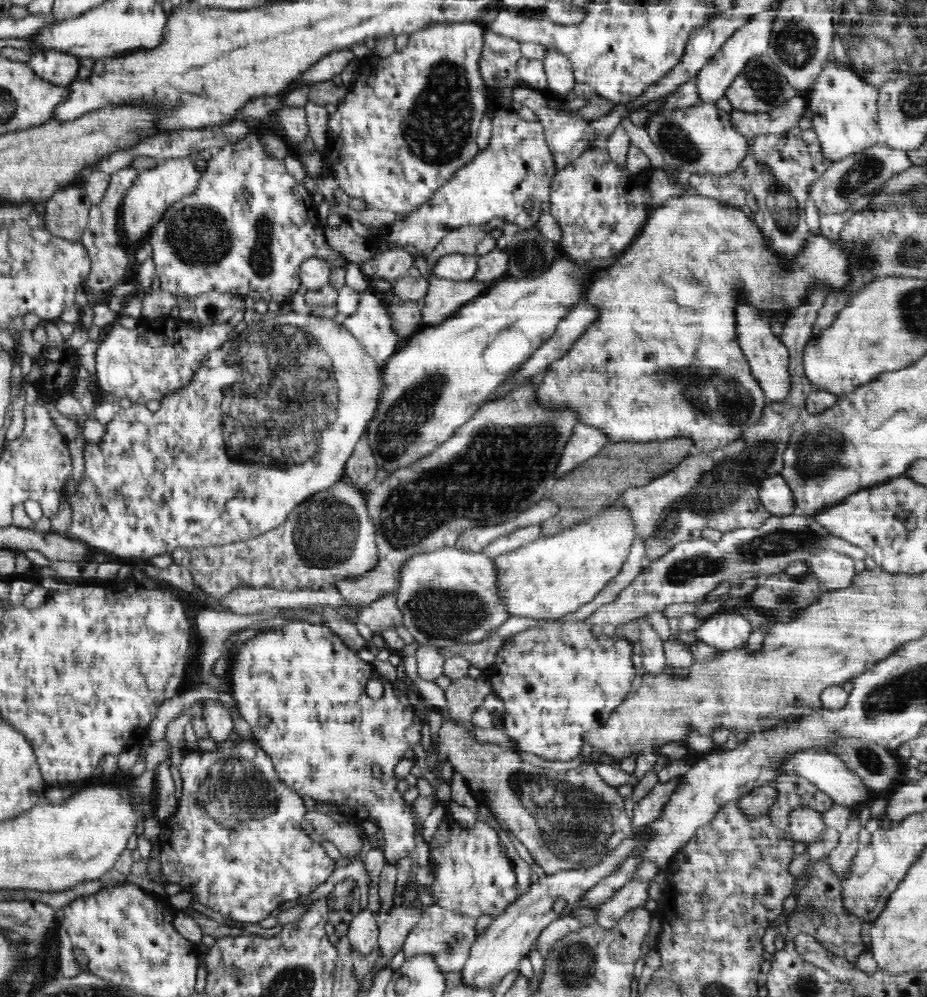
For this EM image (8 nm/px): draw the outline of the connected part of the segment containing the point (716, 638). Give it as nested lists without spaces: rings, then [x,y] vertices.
[[[719,611],[701,620],[696,636],[704,644],[720,651],[736,650],[746,646],[753,632],[752,624],[738,612]]]

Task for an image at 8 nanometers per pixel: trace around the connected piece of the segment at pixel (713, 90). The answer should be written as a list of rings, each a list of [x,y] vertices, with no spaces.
[[[770,11],[754,14],[734,34],[730,35],[730,38],[720,47],[720,50],[712,56],[710,62],[699,70],[696,76],[696,91],[700,95],[701,102],[715,104],[716,100],[725,96],[728,88],[733,86],[738,72],[745,70],[754,56],[760,56],[760,54],[767,52],[774,15],[775,13]]]

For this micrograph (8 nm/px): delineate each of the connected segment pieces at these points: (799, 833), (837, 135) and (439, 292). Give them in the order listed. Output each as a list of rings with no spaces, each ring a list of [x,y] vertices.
[[[797,806],[789,812],[789,832],[794,842],[812,844],[819,839],[821,832],[827,829],[822,815],[808,806]]]
[[[830,56],[806,95],[818,144],[822,147],[824,157],[834,163],[874,147],[882,133],[877,120],[878,89],[847,66]]]
[[[430,276],[425,305],[421,310],[421,322],[426,326],[436,326],[448,316],[452,316],[460,306],[474,300],[488,288],[489,281],[453,281]]]

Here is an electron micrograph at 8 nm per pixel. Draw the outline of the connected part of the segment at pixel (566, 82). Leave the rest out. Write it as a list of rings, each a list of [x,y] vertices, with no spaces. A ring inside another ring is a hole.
[[[548,46],[542,60],[547,76],[546,92],[560,100],[573,89],[576,79],[573,73],[572,63],[566,55],[556,50],[554,46]]]

